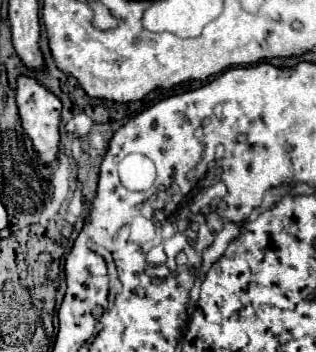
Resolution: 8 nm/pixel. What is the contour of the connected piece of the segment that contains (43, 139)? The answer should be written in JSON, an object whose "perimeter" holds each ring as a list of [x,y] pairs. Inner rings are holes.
{"perimeter":[[[22,75],[22,77],[18,77],[16,103],[18,103],[20,117],[22,117],[22,127],[28,133],[28,137],[32,139],[32,147],[34,147],[40,163],[52,165],[58,157],[58,145],[60,145],[60,111],[62,111],[60,99],[54,93],[50,93],[48,89],[44,89],[32,77]]]}

